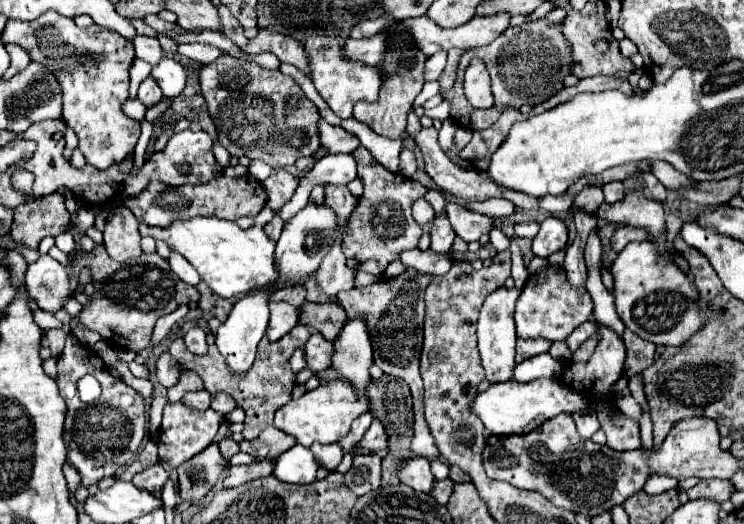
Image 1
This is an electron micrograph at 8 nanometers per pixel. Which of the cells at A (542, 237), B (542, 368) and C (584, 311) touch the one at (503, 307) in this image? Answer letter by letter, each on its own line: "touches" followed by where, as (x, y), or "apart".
A: apart
B: touches (513, 370)
C: touches (514, 315)

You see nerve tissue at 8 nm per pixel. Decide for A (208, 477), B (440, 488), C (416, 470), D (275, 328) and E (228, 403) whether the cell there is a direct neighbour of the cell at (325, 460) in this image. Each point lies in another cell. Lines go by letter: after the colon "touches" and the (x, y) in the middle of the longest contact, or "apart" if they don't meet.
A: apart
B: apart
C: apart
D: apart
E: apart

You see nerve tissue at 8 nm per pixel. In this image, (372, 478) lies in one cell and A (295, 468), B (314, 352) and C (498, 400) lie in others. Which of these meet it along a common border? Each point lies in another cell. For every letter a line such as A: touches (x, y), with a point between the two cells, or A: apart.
A: apart
B: apart
C: apart

